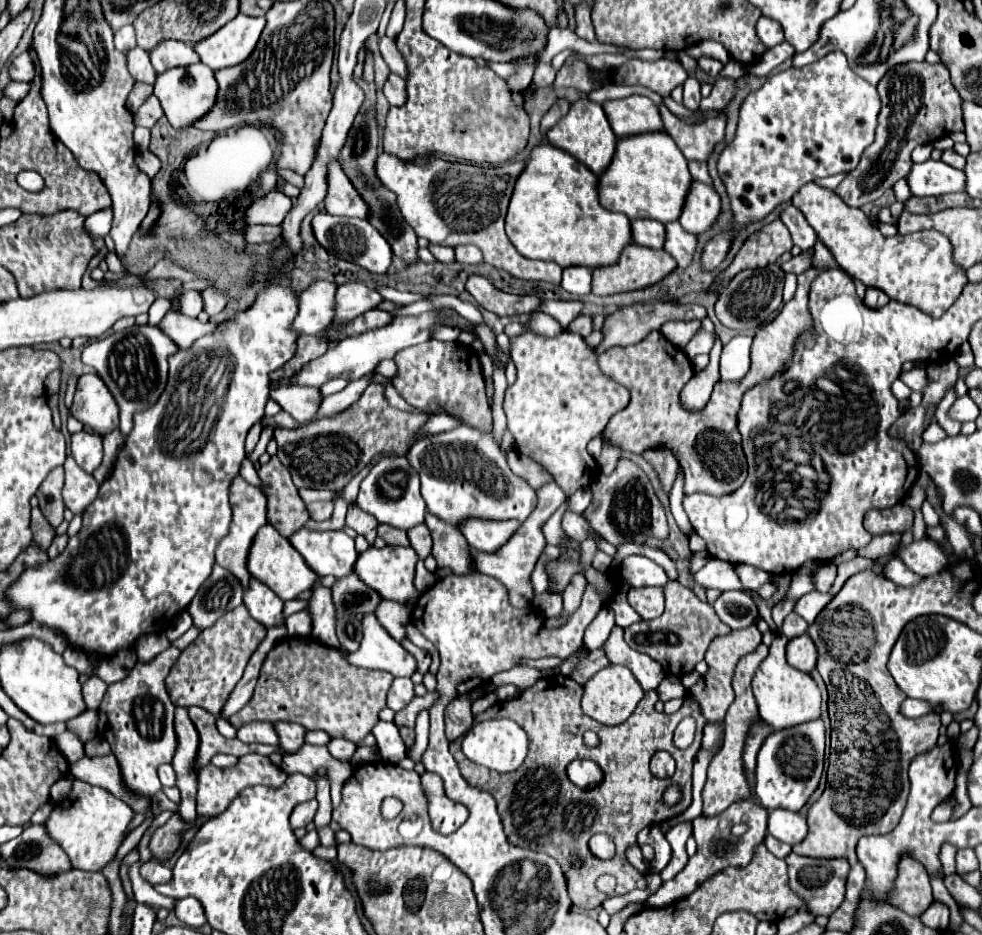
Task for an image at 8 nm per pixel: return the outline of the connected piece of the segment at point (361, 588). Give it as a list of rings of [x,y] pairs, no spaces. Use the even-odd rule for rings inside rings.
[[[356,573],[338,579],[338,583],[332,587],[332,597],[338,611],[338,639],[342,647],[355,652],[362,641],[362,617],[374,613],[382,597],[380,593],[374,593],[374,589],[368,589],[368,585],[364,585]]]

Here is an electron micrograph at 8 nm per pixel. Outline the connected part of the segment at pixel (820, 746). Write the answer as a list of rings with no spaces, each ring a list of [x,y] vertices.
[[[822,719],[796,725],[792,729],[772,731],[760,747],[756,761],[756,795],[764,809],[788,809],[800,811],[812,793],[818,789],[824,775],[824,749],[826,729]]]

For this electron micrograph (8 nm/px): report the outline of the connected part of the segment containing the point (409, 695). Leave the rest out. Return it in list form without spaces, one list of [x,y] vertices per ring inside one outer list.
[[[395,678],[387,694],[387,707],[395,713],[414,699],[414,685],[410,678]]]

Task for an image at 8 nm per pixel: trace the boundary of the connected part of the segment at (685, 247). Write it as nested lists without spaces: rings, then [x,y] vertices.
[[[678,221],[666,225],[666,245],[664,249],[676,259],[680,269],[686,269],[696,253],[696,235],[686,233]]]

